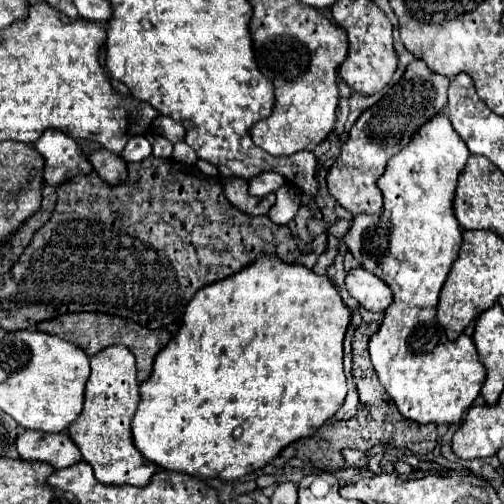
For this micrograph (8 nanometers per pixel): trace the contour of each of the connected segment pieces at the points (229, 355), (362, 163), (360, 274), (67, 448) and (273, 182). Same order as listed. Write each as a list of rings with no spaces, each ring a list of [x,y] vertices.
[[[259,256],[251,266],[241,268],[235,276],[227,280],[219,280],[217,284],[209,284],[201,288],[191,304],[187,304],[183,314],[183,324],[177,336],[157,354],[153,374],[147,382],[141,384],[141,402],[131,422],[133,440],[137,450],[157,466],[165,470],[177,470],[185,474],[193,474],[197,478],[221,478],[221,480],[237,480],[247,472],[263,468],[271,458],[275,458],[285,446],[291,442],[315,434],[335,412],[343,406],[347,396],[347,380],[343,372],[343,338],[347,326],[351,322],[351,308],[341,300],[337,284],[329,276],[319,276],[303,264],[293,264],[279,260],[279,256]]]
[[[413,60],[403,78],[387,92],[375,106],[367,108],[353,124],[339,158],[327,174],[327,186],[331,196],[351,214],[379,214],[383,212],[383,196],[377,186],[377,178],[383,174],[387,160],[401,152],[415,132],[437,114],[447,108],[449,78],[439,76],[427,68],[421,60]]]
[[[363,268],[347,272],[345,288],[369,312],[385,312],[393,304],[393,294],[389,286]]]
[[[27,432],[17,436],[17,452],[23,460],[47,462],[53,468],[67,468],[77,464],[81,458],[79,448],[67,434],[47,436],[47,432]]]
[[[261,172],[253,178],[249,178],[247,184],[249,184],[247,192],[251,196],[267,196],[267,194],[275,192],[277,188],[281,188],[285,184],[285,180],[277,172]]]

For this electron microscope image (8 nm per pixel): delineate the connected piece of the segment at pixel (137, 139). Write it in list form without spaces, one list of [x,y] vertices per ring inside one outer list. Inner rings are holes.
[[[133,136],[127,146],[121,152],[121,158],[129,164],[129,162],[139,162],[145,160],[151,154],[151,144],[143,138],[143,136]]]

